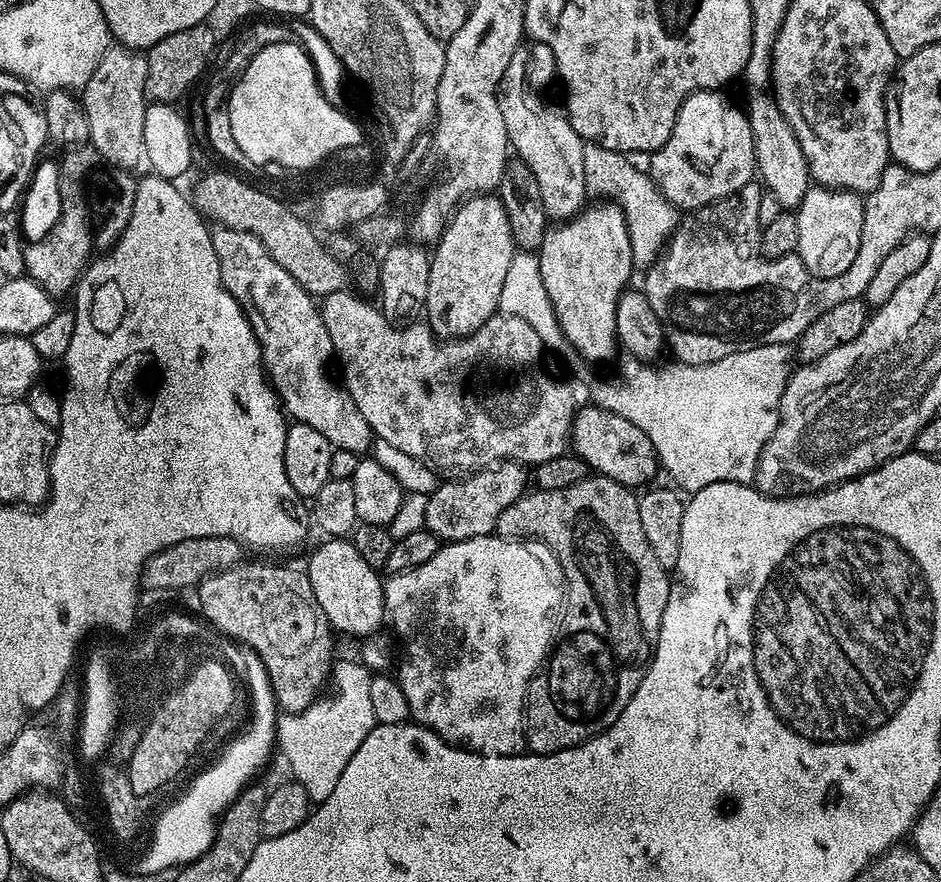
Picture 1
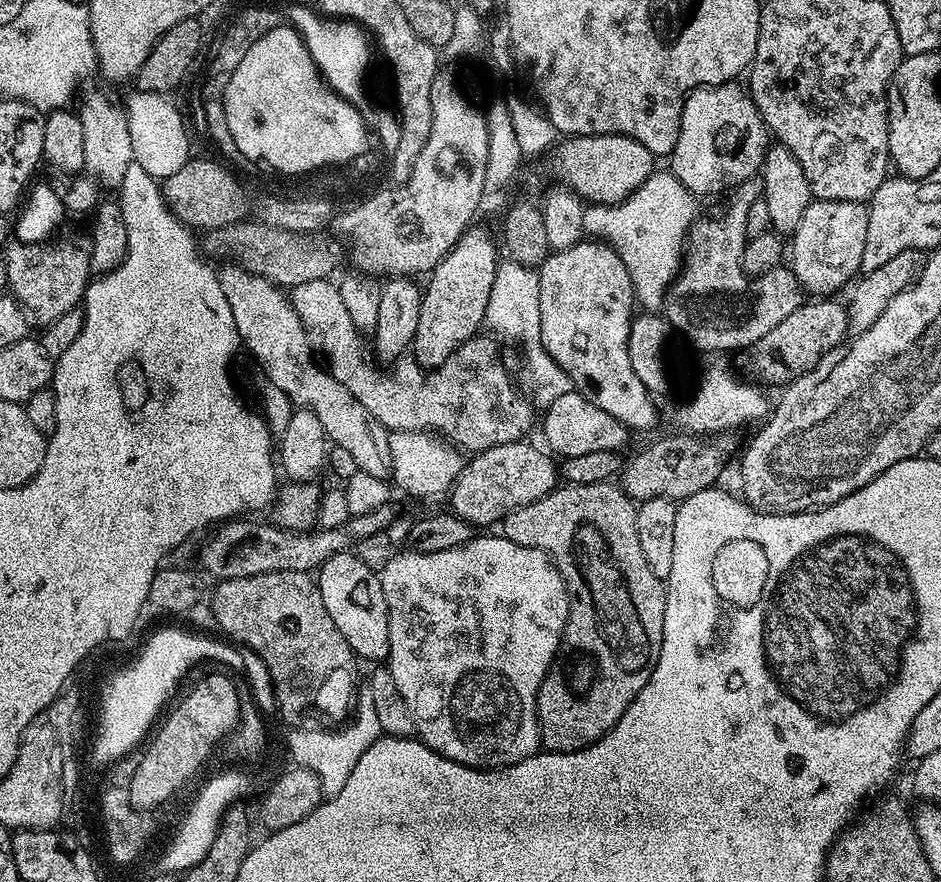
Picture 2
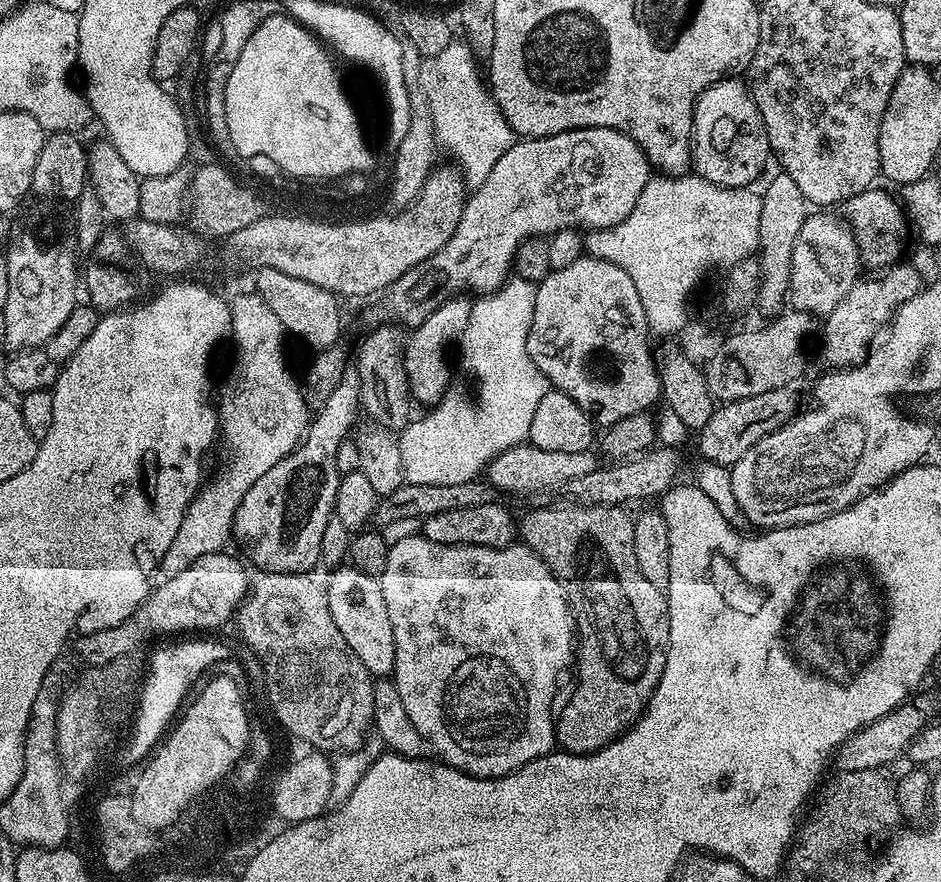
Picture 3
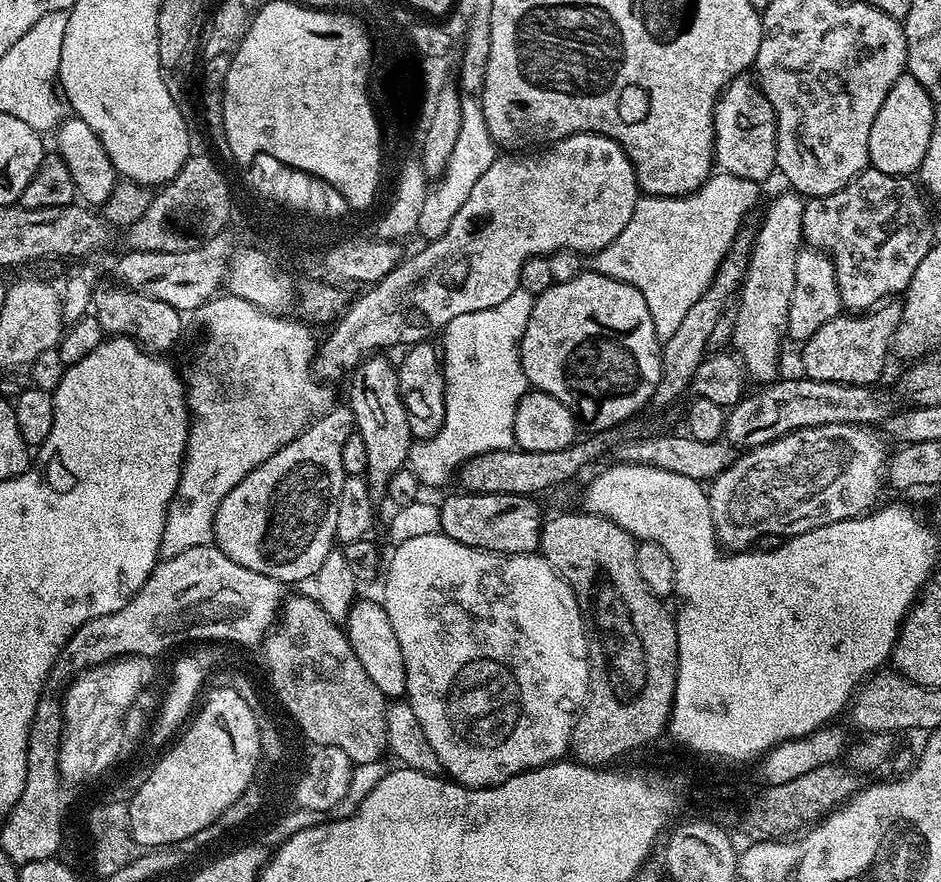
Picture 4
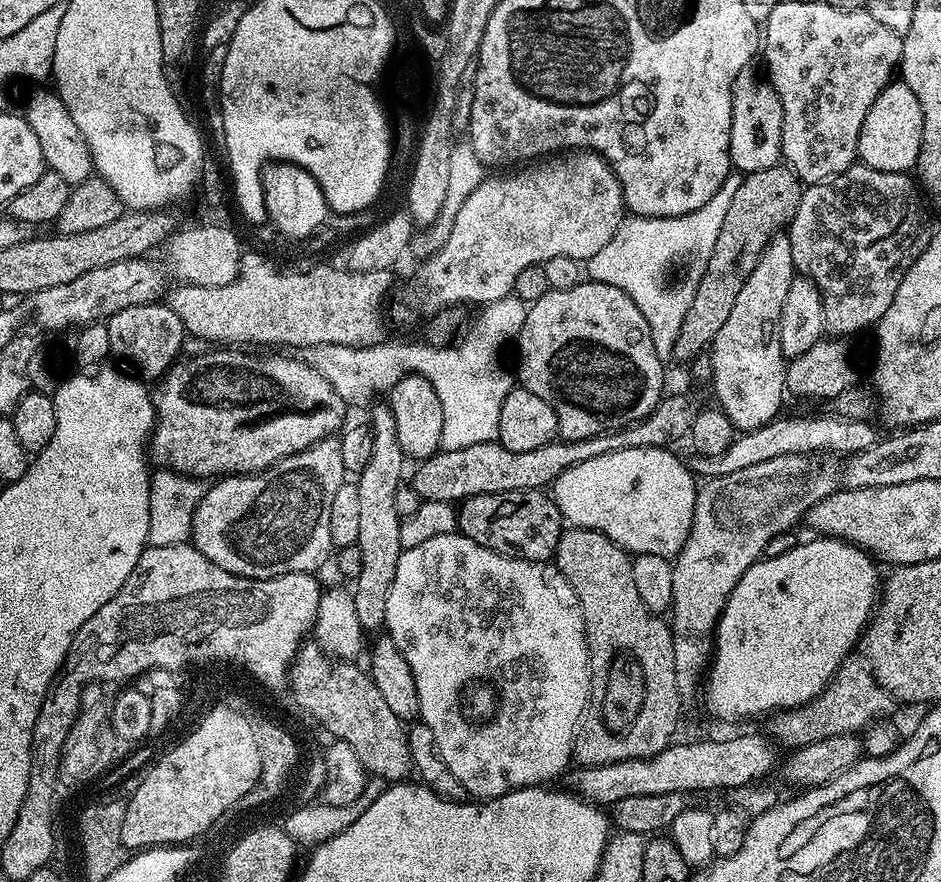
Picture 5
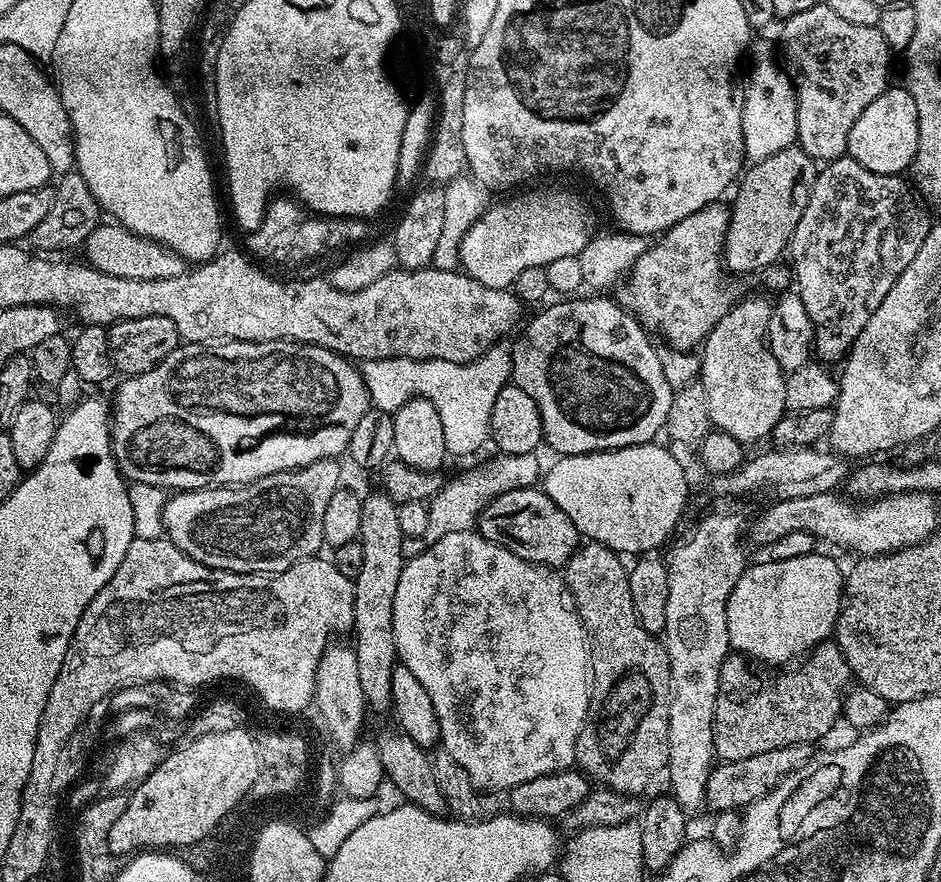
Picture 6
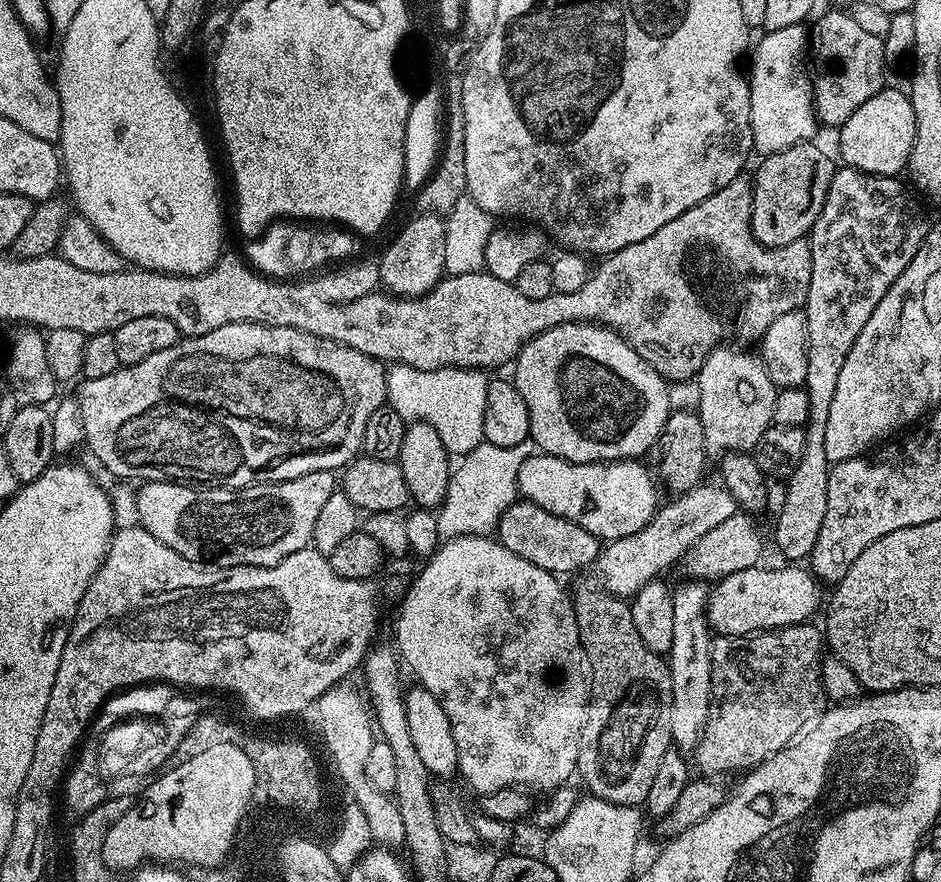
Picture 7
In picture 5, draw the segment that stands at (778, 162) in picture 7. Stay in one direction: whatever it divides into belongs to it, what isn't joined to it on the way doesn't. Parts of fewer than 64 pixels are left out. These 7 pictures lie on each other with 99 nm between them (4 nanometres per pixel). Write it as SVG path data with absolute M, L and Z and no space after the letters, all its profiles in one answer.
M783 163L747 173L741 179L734 199L730 201L730 210L726 210L722 230L718 230L718 242L714 242L714 250L706 257L708 265L700 281L694 284L690 310L686 310L686 318L682 318L678 342L670 346L674 359L691 362L695 356L705 355L726 318L730 318L734 301L742 286L746 286L746 278L750 278L754 266L758 266L758 258L762 258L766 246L775 236L781 235L794 218L801 191L800 179Z

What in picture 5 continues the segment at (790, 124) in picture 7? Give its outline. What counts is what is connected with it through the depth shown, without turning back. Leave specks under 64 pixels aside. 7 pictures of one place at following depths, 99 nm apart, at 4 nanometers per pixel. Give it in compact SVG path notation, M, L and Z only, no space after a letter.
M742 69L732 87L730 158L733 169L740 174L772 168L782 160L782 102L767 79L754 69Z

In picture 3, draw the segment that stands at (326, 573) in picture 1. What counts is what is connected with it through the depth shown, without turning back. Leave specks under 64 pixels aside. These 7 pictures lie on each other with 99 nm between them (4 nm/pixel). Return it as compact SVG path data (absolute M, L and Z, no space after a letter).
M340 566L331 573L326 580L328 601L330 602L330 615L338 630L342 630L342 638L346 638L346 646L358 654L358 662L366 666L366 670L373 678L388 678L394 670L394 626L390 626L390 614L386 614L386 602L382 599L382 586L377 577L362 574L362 570L351 566Z

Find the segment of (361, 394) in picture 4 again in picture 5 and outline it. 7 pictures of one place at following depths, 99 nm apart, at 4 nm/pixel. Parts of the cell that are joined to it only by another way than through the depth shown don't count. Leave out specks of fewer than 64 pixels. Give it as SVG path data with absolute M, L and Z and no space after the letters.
M387 403L380 404L373 410L370 427L373 434L373 453L366 468L354 480L358 486L360 500L360 528L356 545L362 550L362 574L358 574L351 593L354 598L354 611L358 614L358 622L364 627L365 633L376 634L384 628L386 602L390 598L390 586L394 586L394 570L398 570L398 558L404 551L400 533L402 517L398 514L398 506L394 506L394 498L398 498L398 490L402 487L403 480L400 479L404 476L406 457L398 442L398 426L394 424L394 414Z

